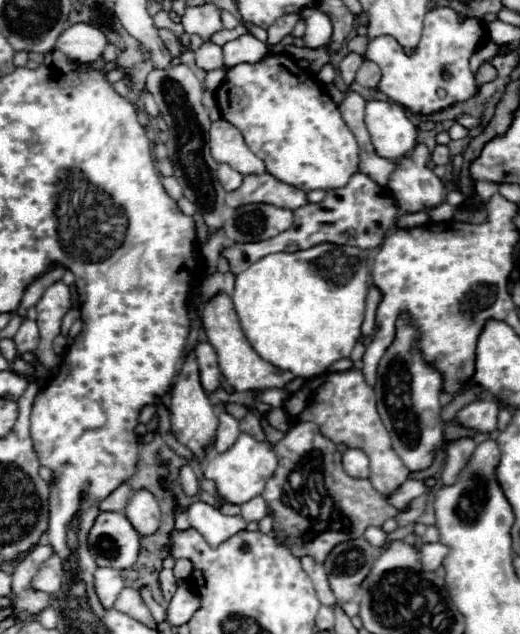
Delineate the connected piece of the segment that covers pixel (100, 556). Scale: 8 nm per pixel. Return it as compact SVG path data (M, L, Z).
M100 512L88 532L88 548L98 566L122 570L136 562L140 550L138 538L138 532L122 512Z

